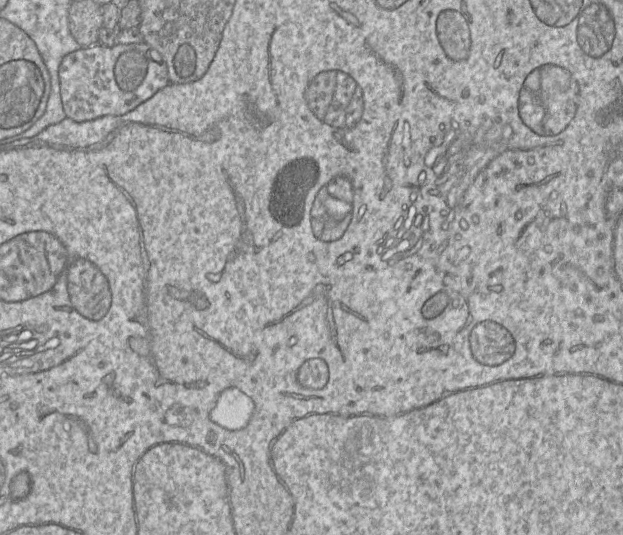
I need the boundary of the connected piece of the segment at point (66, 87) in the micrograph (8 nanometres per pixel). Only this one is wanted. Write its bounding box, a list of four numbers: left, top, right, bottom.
[59,42,170,122]

